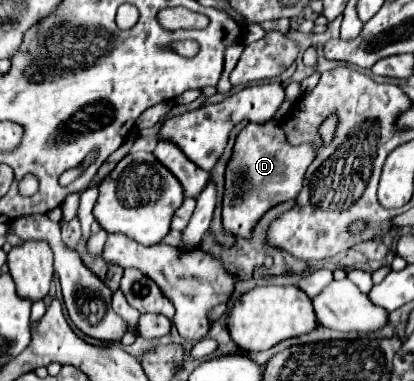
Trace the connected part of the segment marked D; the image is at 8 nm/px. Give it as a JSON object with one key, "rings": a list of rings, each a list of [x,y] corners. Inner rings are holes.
{"rings":[[[278,122],[248,124],[236,138],[234,154],[226,168],[226,190],[222,200],[224,228],[234,236],[250,236],[256,220],[272,206],[284,200],[294,200],[302,188],[304,172],[314,160],[314,150],[308,146],[292,148],[284,142],[284,132]]]}

